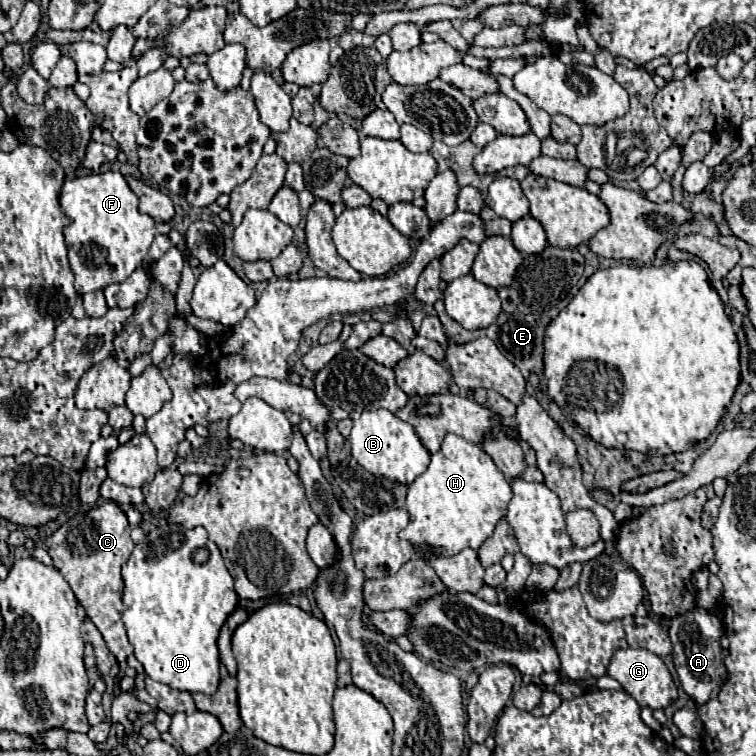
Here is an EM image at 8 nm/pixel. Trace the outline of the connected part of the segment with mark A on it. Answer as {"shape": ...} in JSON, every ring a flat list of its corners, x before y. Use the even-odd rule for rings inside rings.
{"shape":[[699,606,671,620,669,638,673,644,673,664,675,664,675,670,677,670,677,676,685,694,697,706,709,702,711,698,717,698,721,686,725,684,727,672,723,664,723,650,719,646,721,634,723,634,721,620,713,612]]}

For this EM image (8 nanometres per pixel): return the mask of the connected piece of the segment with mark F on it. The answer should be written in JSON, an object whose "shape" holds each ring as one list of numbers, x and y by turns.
{"shape":[[109,170,105,174,65,180,59,202,63,212,71,218,71,224,65,228,65,242,79,296,123,282,143,264,157,234,155,220,137,210,137,196,129,190,121,172]]}

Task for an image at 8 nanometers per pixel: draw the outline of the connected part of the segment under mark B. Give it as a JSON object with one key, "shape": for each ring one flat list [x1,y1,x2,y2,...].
{"shape":[[367,410,355,422,349,436,353,458,373,476,383,476,399,484,411,484,429,466,429,452,413,432,413,426,399,420,389,410]]}

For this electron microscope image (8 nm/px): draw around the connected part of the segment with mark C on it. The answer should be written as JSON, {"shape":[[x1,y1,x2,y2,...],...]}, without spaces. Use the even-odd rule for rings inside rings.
{"shape":[[103,502,91,508,87,514,75,514,45,540,47,552,53,558,53,566,65,576,89,620,101,632,109,652,119,662,127,660,133,654,133,646,127,640,127,632,121,622,121,566,129,560,135,546,129,532,131,526,125,512,115,502]]}

